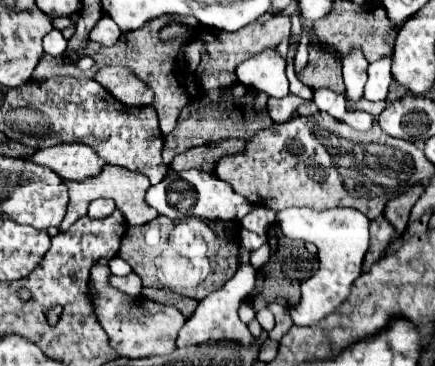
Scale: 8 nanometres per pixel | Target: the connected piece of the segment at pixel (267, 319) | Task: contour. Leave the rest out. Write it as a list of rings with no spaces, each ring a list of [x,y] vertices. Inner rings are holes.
[[[262,308],[262,310],[256,314],[256,320],[260,322],[260,326],[262,326],[266,332],[270,332],[270,330],[274,328],[274,316],[272,316],[272,312],[270,312],[268,308]]]

